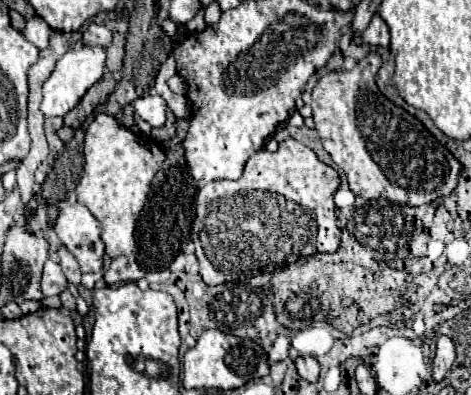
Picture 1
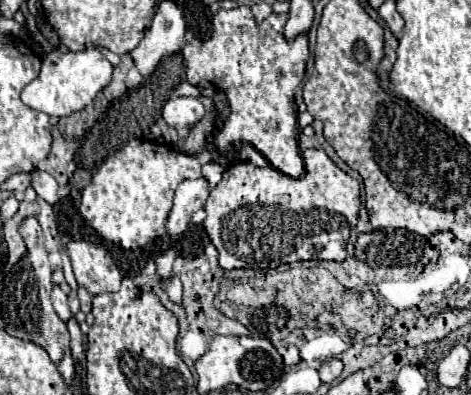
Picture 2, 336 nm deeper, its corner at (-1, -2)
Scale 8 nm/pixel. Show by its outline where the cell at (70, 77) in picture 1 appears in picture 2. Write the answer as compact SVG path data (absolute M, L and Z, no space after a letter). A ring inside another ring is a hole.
M86 49L78 53L60 53L60 51L50 51L42 59L42 71L40 75L28 83L22 91L22 101L24 105L42 111L46 115L56 115L64 117L74 111L82 111L86 105L90 105L100 89L104 89L110 83L112 77L112 63L96 49Z

